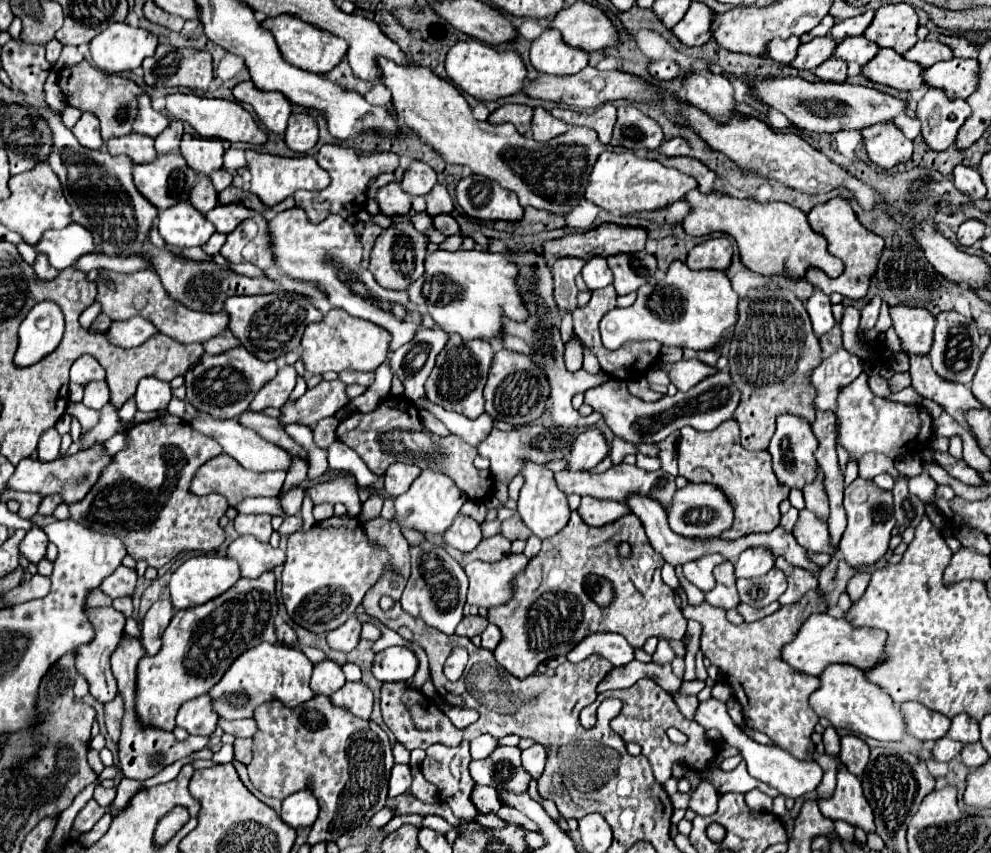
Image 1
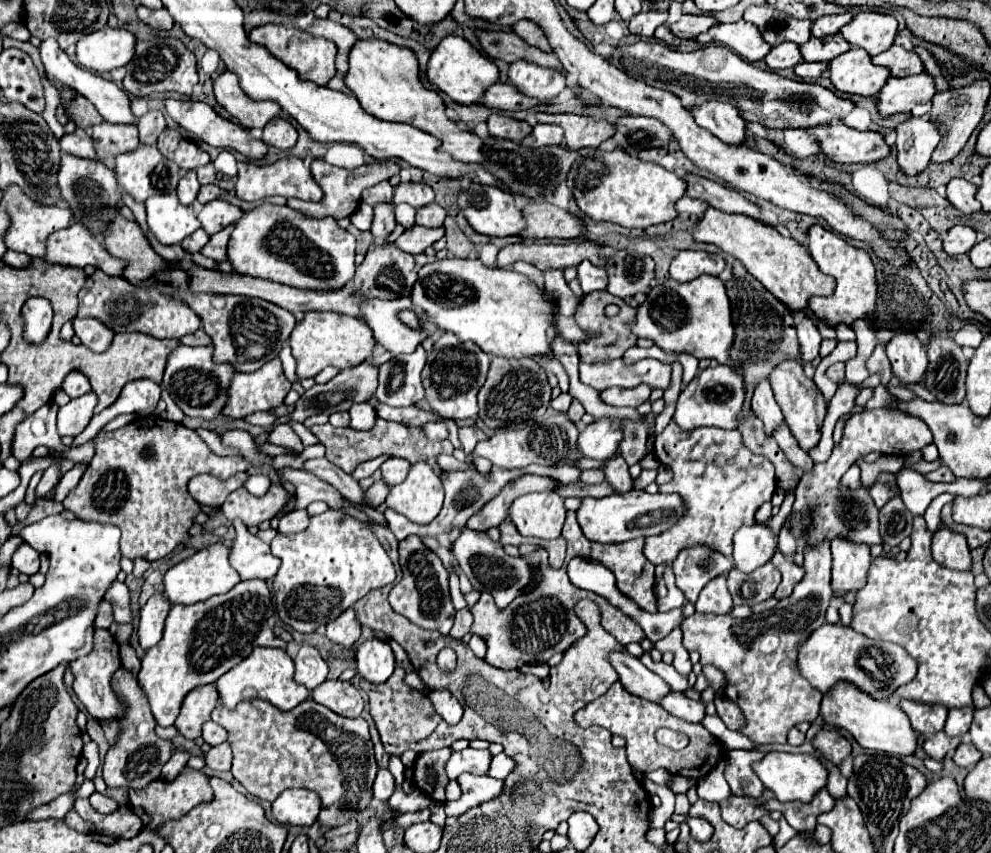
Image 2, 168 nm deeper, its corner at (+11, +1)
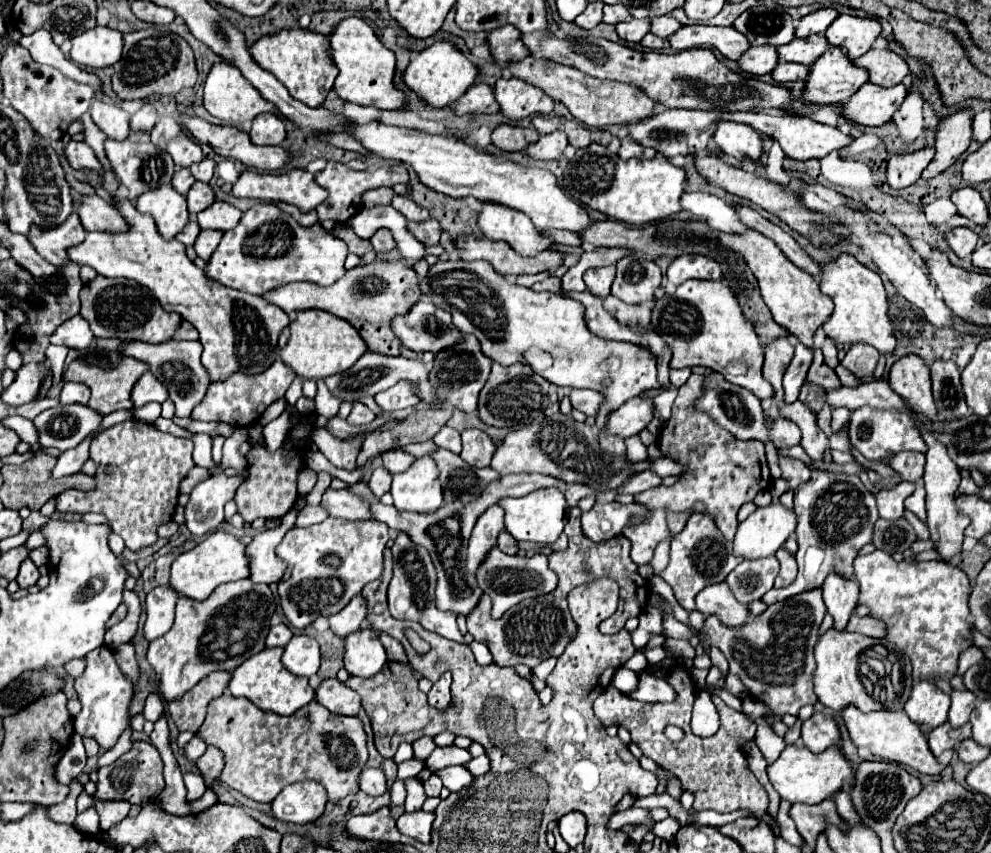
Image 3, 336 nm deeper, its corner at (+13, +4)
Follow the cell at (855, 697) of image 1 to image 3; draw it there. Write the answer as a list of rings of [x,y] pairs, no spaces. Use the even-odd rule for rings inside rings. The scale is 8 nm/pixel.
[[[845,706],[841,710],[841,718],[857,748],[869,748],[881,760],[903,762],[921,774],[937,776],[943,770],[943,764],[939,764],[937,758],[929,752],[927,738],[923,736],[919,726],[909,720],[909,716],[903,710],[877,710],[865,714],[855,706]]]

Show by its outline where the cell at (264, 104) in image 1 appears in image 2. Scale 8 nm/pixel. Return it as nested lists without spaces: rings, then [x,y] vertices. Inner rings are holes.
[[[231,71],[221,73],[213,81],[213,93],[217,103],[247,129],[263,127],[281,113],[281,107],[275,101],[255,101],[243,93],[237,83],[237,75]]]

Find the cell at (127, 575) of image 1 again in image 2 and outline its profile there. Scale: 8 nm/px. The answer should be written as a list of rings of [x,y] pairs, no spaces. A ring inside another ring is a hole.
[[[115,581],[111,585],[111,589],[107,591],[105,599],[113,605],[113,613],[115,613],[117,623],[131,623],[133,621],[133,615],[129,609],[129,589],[125,583]]]

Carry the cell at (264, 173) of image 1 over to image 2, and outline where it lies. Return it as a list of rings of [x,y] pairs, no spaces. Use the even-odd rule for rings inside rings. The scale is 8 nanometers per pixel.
[[[297,157],[279,159],[277,163],[263,165],[263,167],[257,167],[253,163],[239,163],[239,179],[237,179],[237,185],[235,185],[235,193],[243,201],[257,201],[257,199],[265,199],[265,197],[271,197],[271,195],[281,195],[281,197],[287,197],[287,199],[297,197],[297,199],[303,199],[303,201],[317,201],[319,197],[323,197],[323,191],[313,181],[311,171]]]

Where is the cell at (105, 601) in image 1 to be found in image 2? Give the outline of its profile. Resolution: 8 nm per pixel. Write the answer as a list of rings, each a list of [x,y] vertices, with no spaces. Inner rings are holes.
[[[101,601],[99,615],[97,615],[97,619],[95,619],[95,627],[99,627],[99,629],[109,629],[111,623],[113,623],[113,607],[111,607],[111,603]]]

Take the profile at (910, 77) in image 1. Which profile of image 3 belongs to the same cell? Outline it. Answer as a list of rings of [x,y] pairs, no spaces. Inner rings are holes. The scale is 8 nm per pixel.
[[[831,46],[813,66],[805,80],[803,102],[833,104],[849,100],[865,82],[869,72],[853,64],[853,60],[837,46]]]

